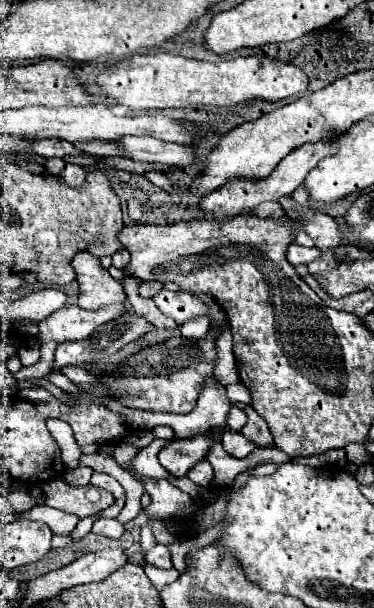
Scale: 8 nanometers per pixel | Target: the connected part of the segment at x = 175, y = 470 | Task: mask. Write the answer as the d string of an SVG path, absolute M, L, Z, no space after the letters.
M200 435L194 439L174 439L162 447L158 453L160 465L174 477L184 477L194 463L202 461L212 445L210 435Z

